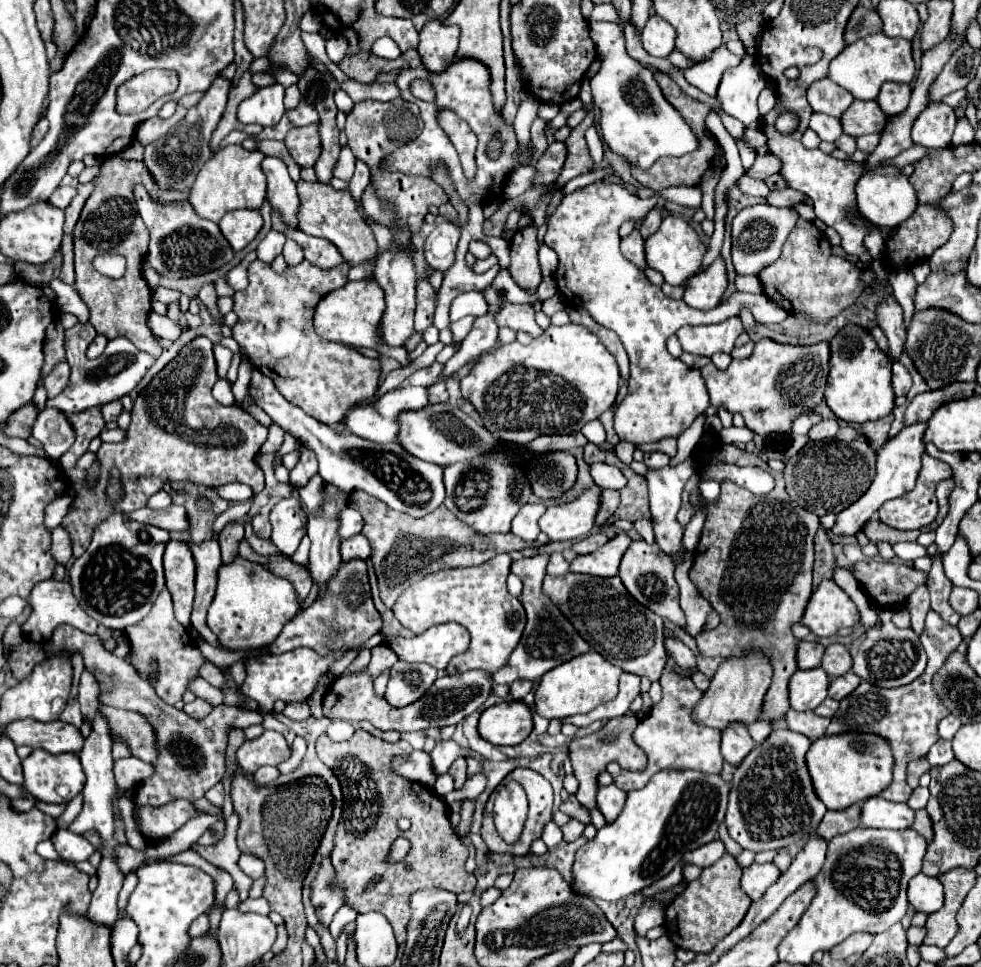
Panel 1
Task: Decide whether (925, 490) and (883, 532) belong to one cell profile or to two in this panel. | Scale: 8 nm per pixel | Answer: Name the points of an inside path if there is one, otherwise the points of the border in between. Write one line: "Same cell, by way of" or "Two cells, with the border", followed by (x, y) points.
Two cells, with the border (879, 519), (881, 519), (885, 524), (888, 524), (893, 528), (897, 528), (897, 530), (904, 531), (918, 530), (930, 525)

